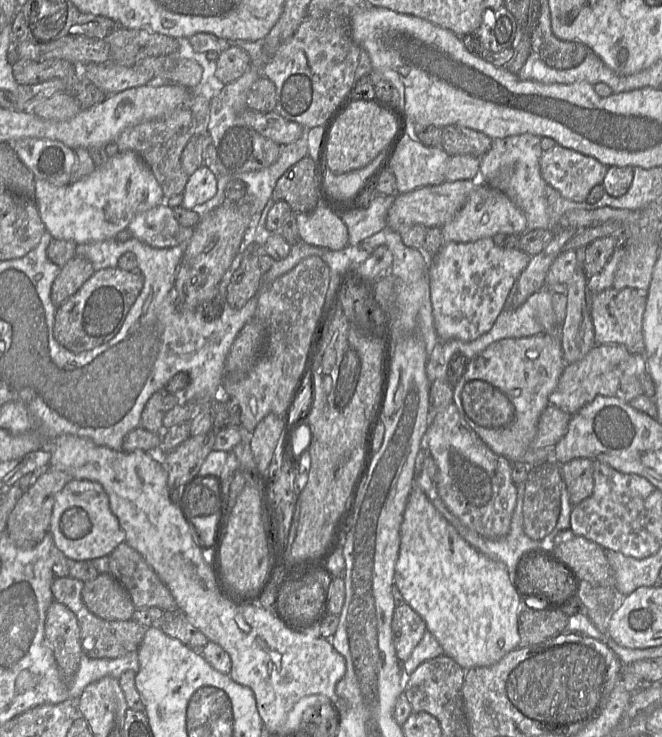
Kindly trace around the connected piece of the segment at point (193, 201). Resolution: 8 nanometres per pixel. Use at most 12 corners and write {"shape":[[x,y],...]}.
{"shape":[[207,166],[189,176],[181,207],[194,209],[217,193]]}

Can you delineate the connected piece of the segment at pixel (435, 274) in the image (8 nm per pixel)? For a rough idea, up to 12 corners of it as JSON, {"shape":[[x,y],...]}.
{"shape":[[450,242],[429,270],[443,339],[488,332],[531,257]]}

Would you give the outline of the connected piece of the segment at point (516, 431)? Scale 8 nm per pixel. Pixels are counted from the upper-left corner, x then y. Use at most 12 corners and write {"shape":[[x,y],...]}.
{"shape":[[558,334],[502,339],[452,402],[493,453],[528,465],[566,365]]}

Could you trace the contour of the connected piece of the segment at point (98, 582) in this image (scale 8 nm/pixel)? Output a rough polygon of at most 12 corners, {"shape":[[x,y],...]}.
{"shape":[[109,573],[85,582],[82,599],[105,620],[132,620],[129,592]]}

